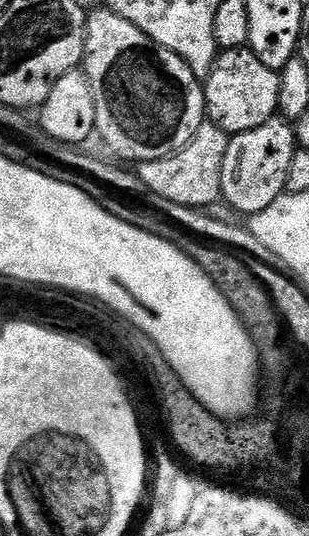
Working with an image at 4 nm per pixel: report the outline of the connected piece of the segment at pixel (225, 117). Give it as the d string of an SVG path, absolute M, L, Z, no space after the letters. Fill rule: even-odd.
M250 47L225 49L216 57L211 73L203 81L203 94L206 120L228 135L234 135L253 131L253 127L261 127L261 123L278 114L281 83L278 72L265 67Z

